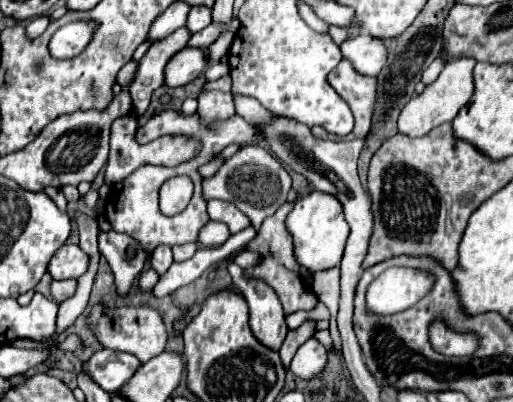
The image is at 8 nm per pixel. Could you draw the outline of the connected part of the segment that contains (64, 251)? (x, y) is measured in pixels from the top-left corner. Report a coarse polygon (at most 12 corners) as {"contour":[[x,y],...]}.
{"contour":[[64,244],[48,264],[54,280],[78,278],[88,268],[80,246]]}

